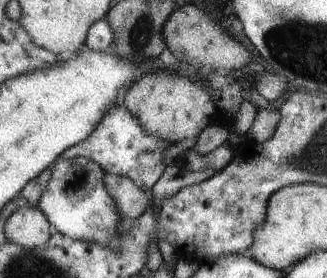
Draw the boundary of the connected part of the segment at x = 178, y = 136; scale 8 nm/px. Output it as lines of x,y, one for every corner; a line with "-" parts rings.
170,71
146,72
130,86
124,97
124,105
138,118
141,126
152,135
165,139
169,145
186,138
199,136
216,120
218,113
211,91
200,81
184,74
171,74

